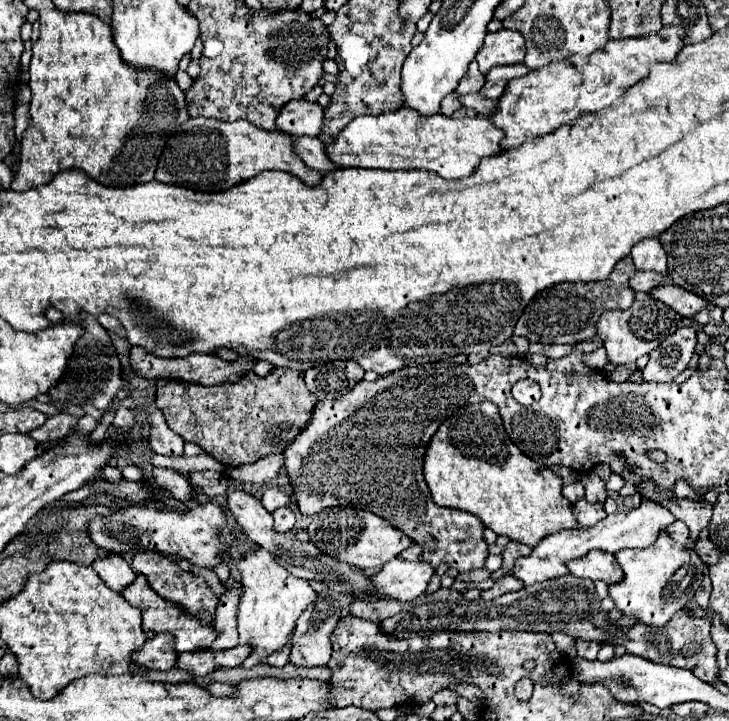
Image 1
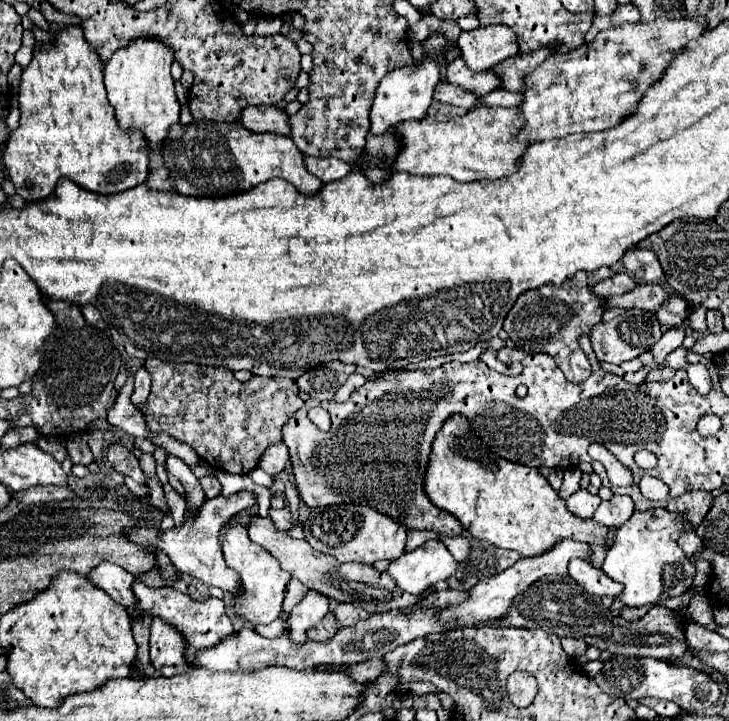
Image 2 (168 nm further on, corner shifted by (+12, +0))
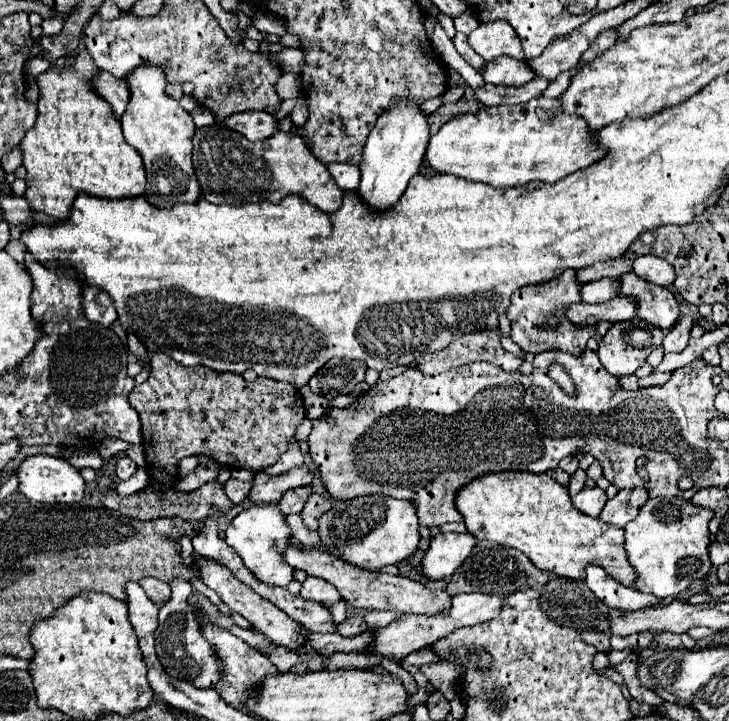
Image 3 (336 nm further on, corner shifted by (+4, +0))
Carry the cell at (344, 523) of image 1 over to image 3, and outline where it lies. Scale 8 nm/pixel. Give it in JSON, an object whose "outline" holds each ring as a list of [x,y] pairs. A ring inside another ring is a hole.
{"outline":[[[362,496],[352,500],[336,500],[330,510],[320,516],[318,536],[324,546],[334,546],[342,560],[364,570],[380,570],[412,556],[418,548],[418,516],[408,500],[390,496]]]}

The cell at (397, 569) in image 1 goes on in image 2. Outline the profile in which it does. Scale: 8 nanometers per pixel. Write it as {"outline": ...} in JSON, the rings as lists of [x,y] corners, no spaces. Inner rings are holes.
{"outline":[[[428,540],[412,552],[392,560],[388,574],[404,592],[422,594],[438,580],[448,580],[456,572],[456,560],[440,540]]]}

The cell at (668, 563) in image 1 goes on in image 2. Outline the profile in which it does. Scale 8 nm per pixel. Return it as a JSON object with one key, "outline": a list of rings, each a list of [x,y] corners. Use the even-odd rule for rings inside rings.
{"outline":[[[650,508],[644,512],[634,512],[632,518],[618,528],[616,538],[612,548],[606,554],[606,560],[602,564],[602,570],[616,582],[624,584],[624,592],[618,596],[618,600],[622,600],[626,606],[646,606],[658,600],[666,600],[672,596],[680,596],[684,594],[694,578],[694,564],[688,560],[688,556],[684,554],[682,548],[678,548],[676,540],[680,538],[680,534],[684,532],[684,514],[676,514],[676,512],[668,512],[666,508]]]}

